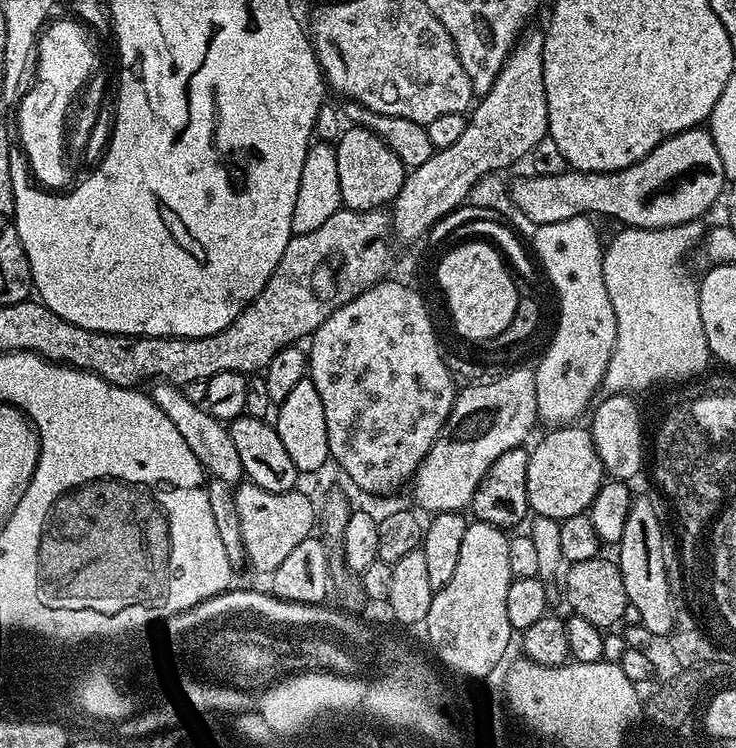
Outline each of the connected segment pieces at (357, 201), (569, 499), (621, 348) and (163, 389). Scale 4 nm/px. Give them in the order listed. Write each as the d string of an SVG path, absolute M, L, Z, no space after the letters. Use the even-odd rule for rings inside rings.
M348 126L340 132L334 147L341 205L354 211L383 209L391 205L404 184L406 169L403 162L392 153L390 146L386 146L386 142L382 142L382 138L368 128Z
M580 426L553 427L536 445L531 445L526 466L526 498L529 509L535 515L559 521L583 516L592 507L601 484L605 483L606 473L598 458L598 450L592 441L591 431L587 427L576 427Z
M691 220L690 222L680 223L678 226L674 226L673 228L629 228L627 226L621 227L619 229L620 233L617 234L616 237L613 238L612 241L607 241L606 247L604 248L604 261L602 262L602 278L606 282L606 294L610 294L610 306L614 306L614 318L616 319L616 345L614 346L614 350L610 354L610 362L606 366L606 374L604 375L604 382L602 385L603 391L608 394L637 394L636 392L640 392L643 388L652 388L655 384L664 384L667 380L684 380L683 382L691 381L693 378L699 377L701 375L700 372L704 367L707 366L708 360L710 361L710 353L708 350L708 343L706 342L706 330L702 326L702 310L700 309L700 289L698 287L697 281L692 280L692 276L688 273L688 268L684 265L684 259L688 256L688 251L695 249L697 245L703 241L706 235L706 226L704 222L699 220Z
M156 382L151 385L150 395L153 402L178 426L178 434L186 438L186 446L194 453L194 458L203 466L205 473L213 480L221 480L230 485L237 485L245 479L242 458L238 458L238 450L234 447L234 440L228 433L228 424L223 420L214 418L208 413L207 407L195 404L184 397L183 387ZM200 407L200 408L199 408Z

